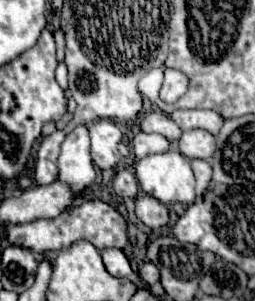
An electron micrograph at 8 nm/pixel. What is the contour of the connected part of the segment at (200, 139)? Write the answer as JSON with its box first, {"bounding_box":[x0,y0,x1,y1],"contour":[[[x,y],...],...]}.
{"bounding_box":[178,130,216,160],"contour":[[[188,130],[178,140],[178,148],[190,160],[208,160],[216,150],[216,138],[206,130]]]}

